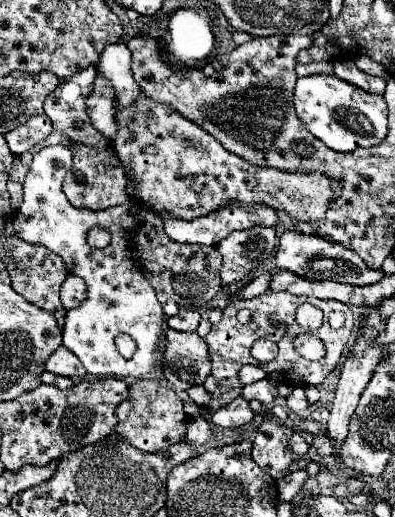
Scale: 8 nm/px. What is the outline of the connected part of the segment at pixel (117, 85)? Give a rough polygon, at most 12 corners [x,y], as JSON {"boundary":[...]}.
{"boundary":[[124,43],[108,45],[98,75],[116,93],[116,109],[136,105],[142,93],[132,77],[132,53]]}

